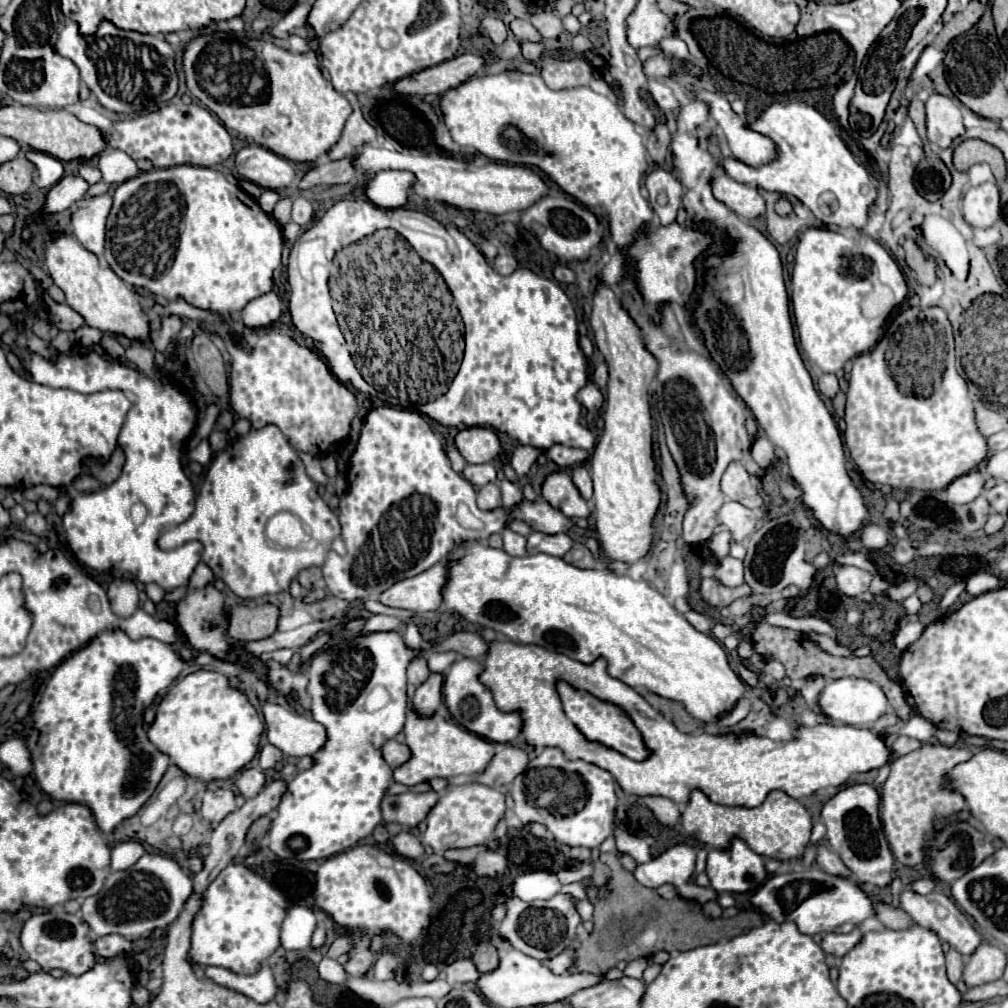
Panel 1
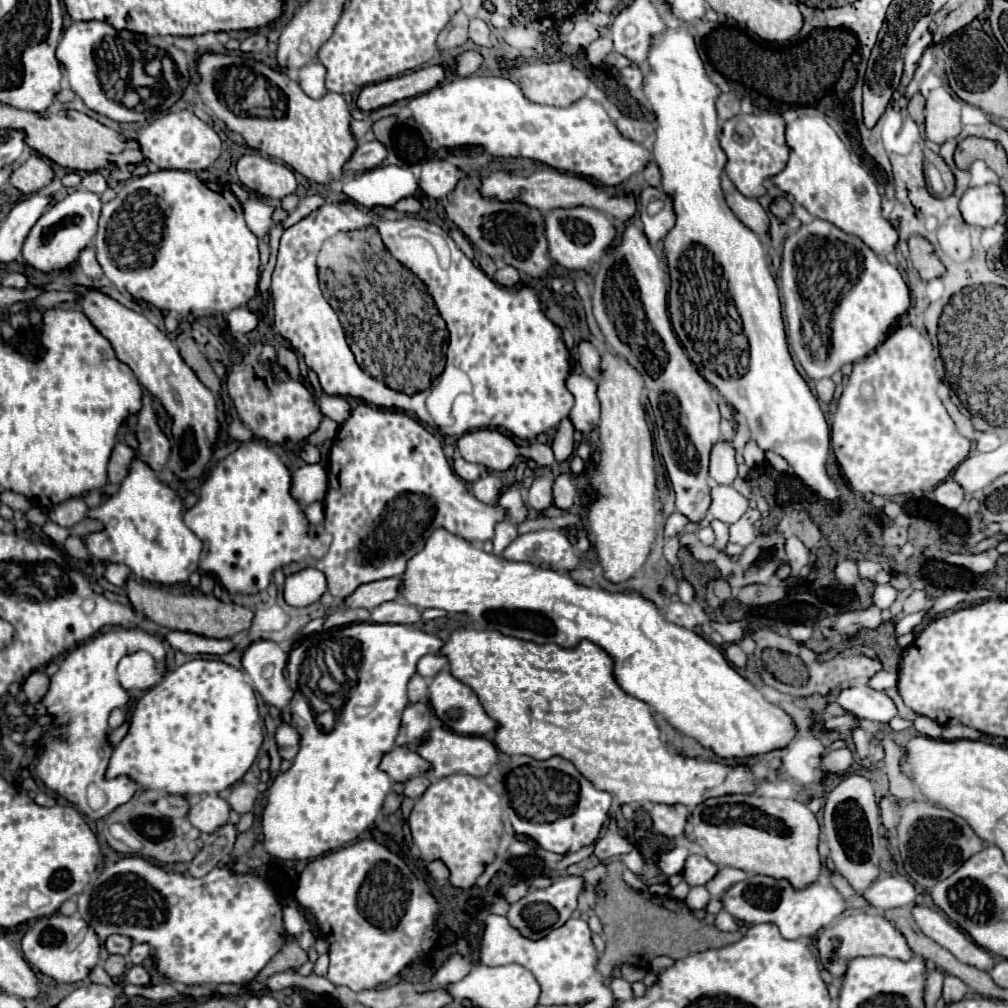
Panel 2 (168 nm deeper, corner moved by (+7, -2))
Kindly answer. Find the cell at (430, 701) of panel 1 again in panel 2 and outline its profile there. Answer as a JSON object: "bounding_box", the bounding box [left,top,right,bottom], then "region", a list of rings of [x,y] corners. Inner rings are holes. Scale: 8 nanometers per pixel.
{"bounding_box":[396,703,434,745],"region":[[[426,703],[408,705],[402,715],[402,727],[400,727],[396,745],[410,745],[410,743],[416,743],[420,737],[424,737],[426,731],[430,729],[432,715],[434,713],[430,711],[430,705]]]}

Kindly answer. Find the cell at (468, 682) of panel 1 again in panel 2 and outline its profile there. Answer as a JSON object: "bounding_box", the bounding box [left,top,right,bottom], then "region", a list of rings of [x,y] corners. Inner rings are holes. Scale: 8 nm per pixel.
{"bounding_box":[430,671,498,735],"region":[[[440,671],[434,677],[434,681],[430,683],[430,705],[432,705],[434,713],[436,713],[436,717],[448,729],[452,729],[456,733],[462,733],[462,735],[490,735],[498,727],[498,723],[494,719],[490,719],[486,715],[486,711],[482,709],[476,693],[468,685],[454,679],[448,671]]]}

